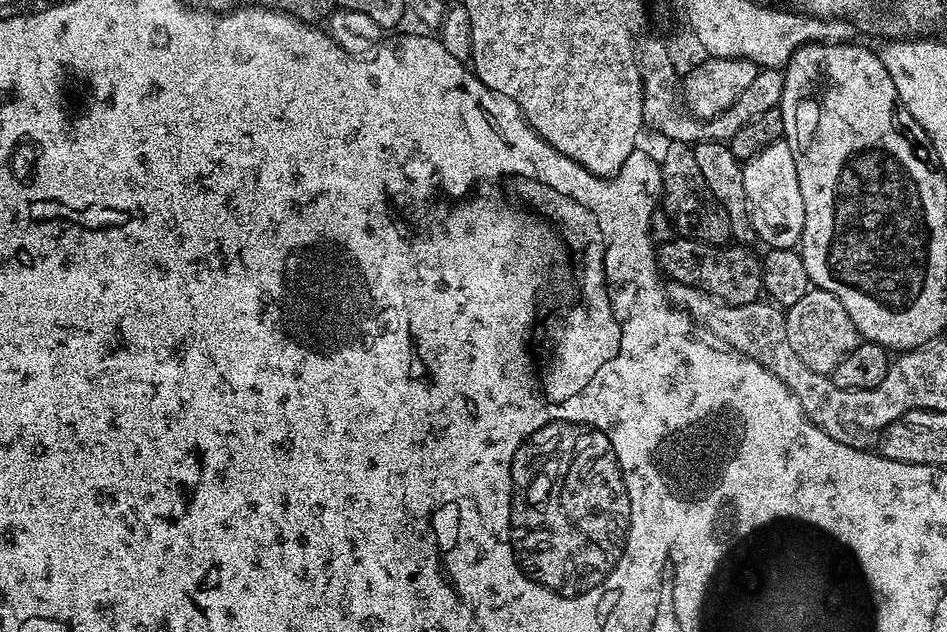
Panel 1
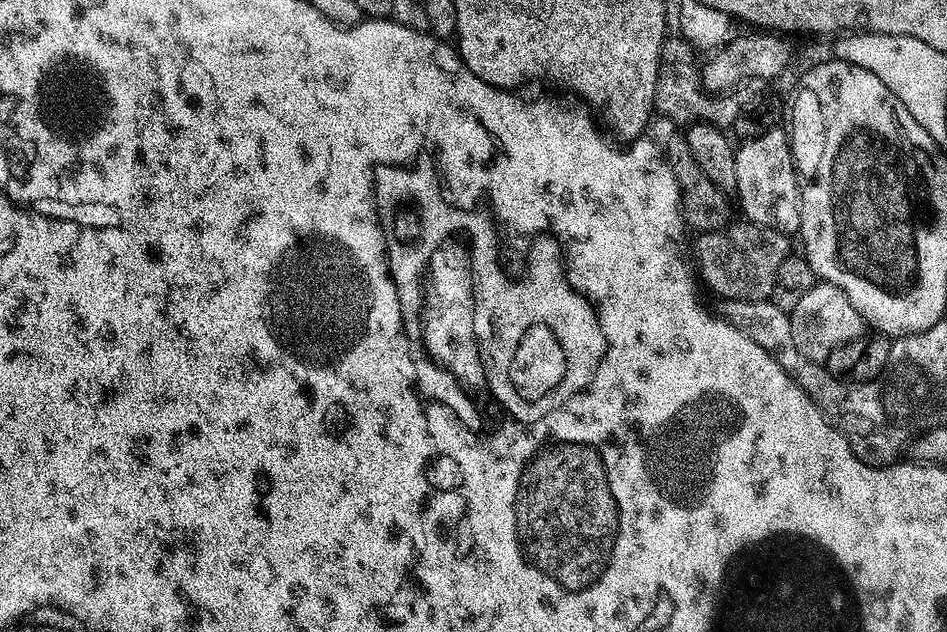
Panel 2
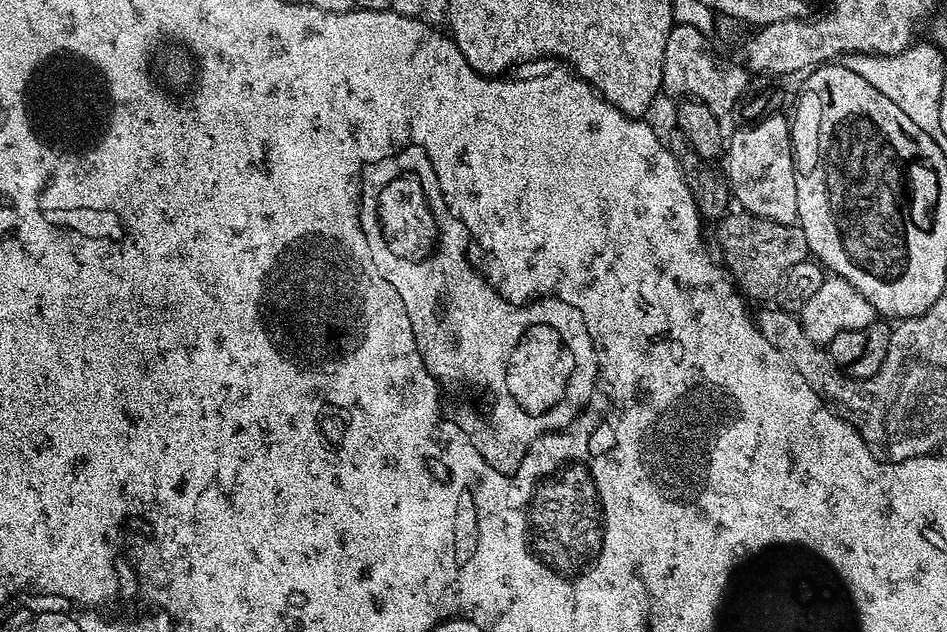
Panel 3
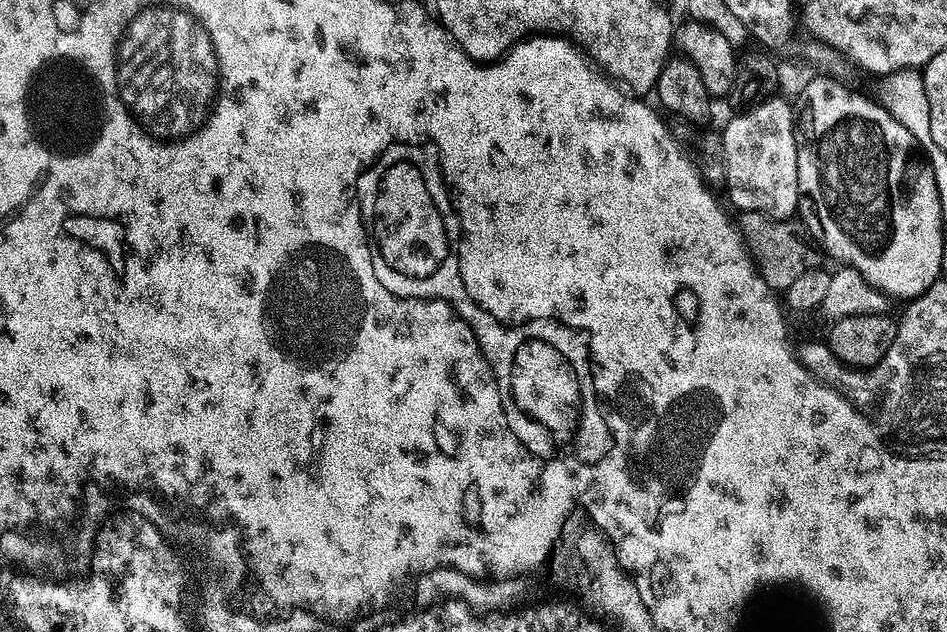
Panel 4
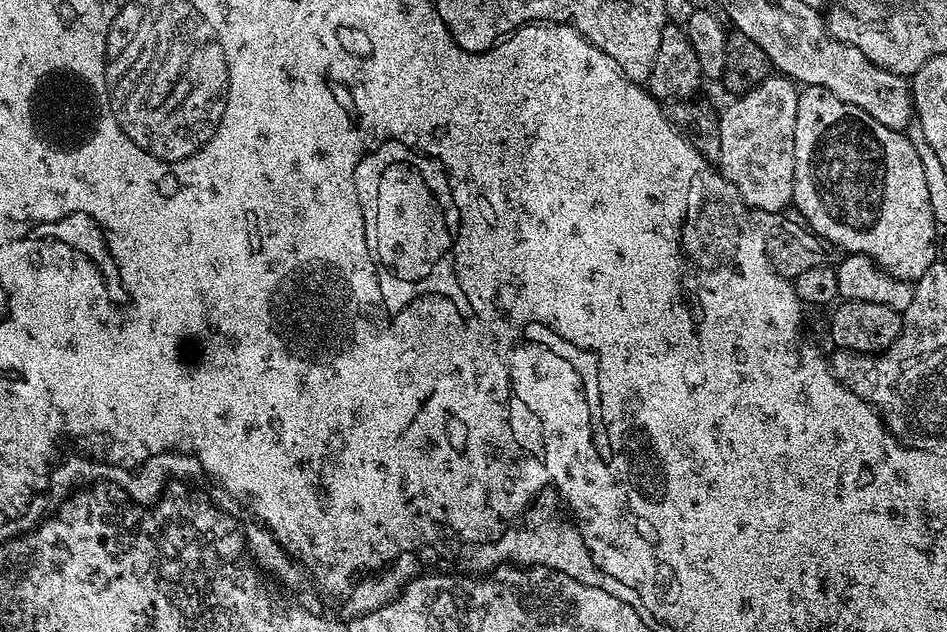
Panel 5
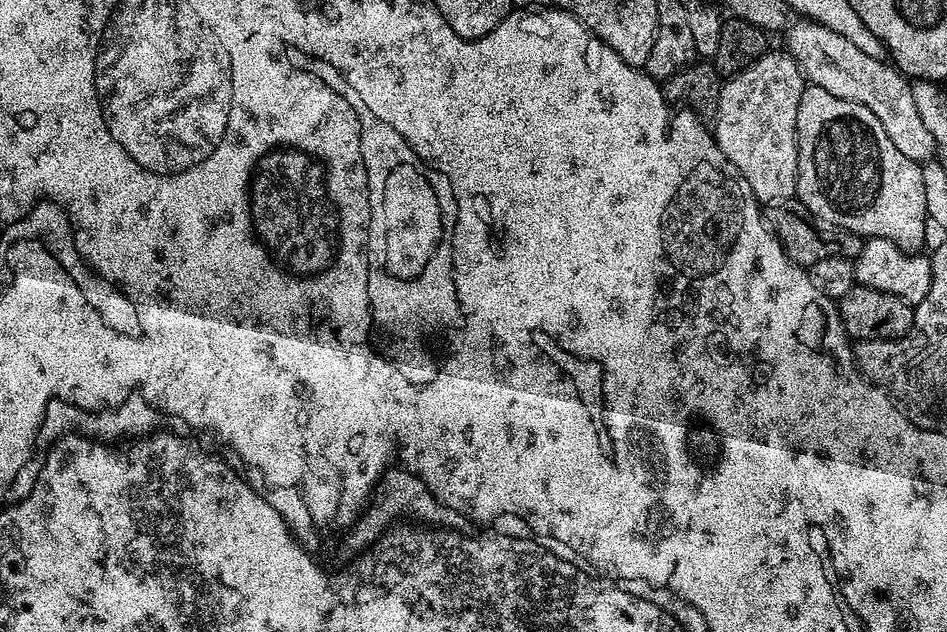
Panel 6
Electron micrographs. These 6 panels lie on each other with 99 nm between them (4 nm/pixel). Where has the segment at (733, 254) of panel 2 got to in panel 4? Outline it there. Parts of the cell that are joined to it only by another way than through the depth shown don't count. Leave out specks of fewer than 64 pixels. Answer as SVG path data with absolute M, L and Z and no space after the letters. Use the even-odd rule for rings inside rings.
M740 212L738 216L740 238L752 257L760 277L773 290L783 290L791 286L797 278L806 274L806 270L817 267L818 248L810 239L807 228L795 219L772 220L757 212Z

